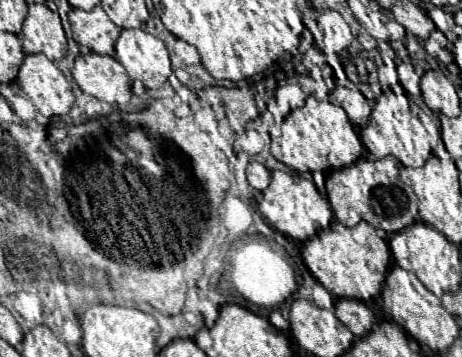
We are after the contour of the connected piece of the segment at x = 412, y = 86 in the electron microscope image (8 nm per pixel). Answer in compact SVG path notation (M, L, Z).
M399 64L397 66L397 72L399 72L399 82L403 84L403 88L413 96L413 98L419 98L421 96L421 88L419 88L419 80L421 80L421 74L413 68L413 64Z

